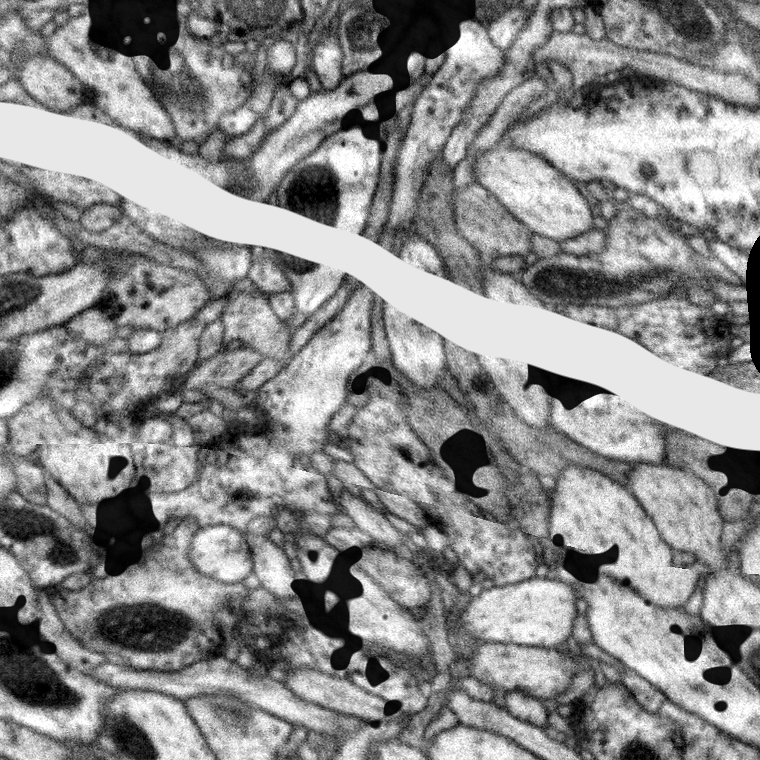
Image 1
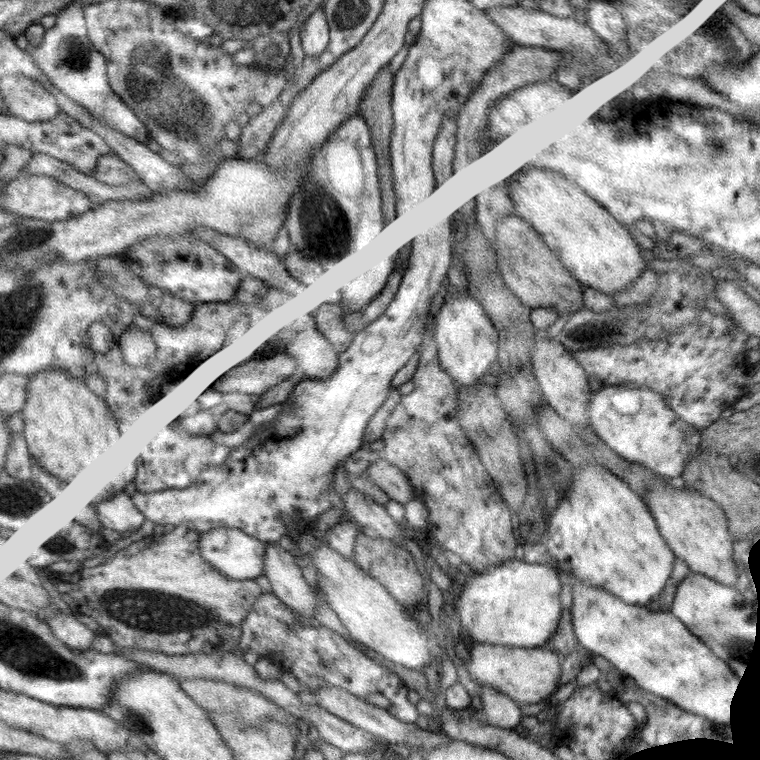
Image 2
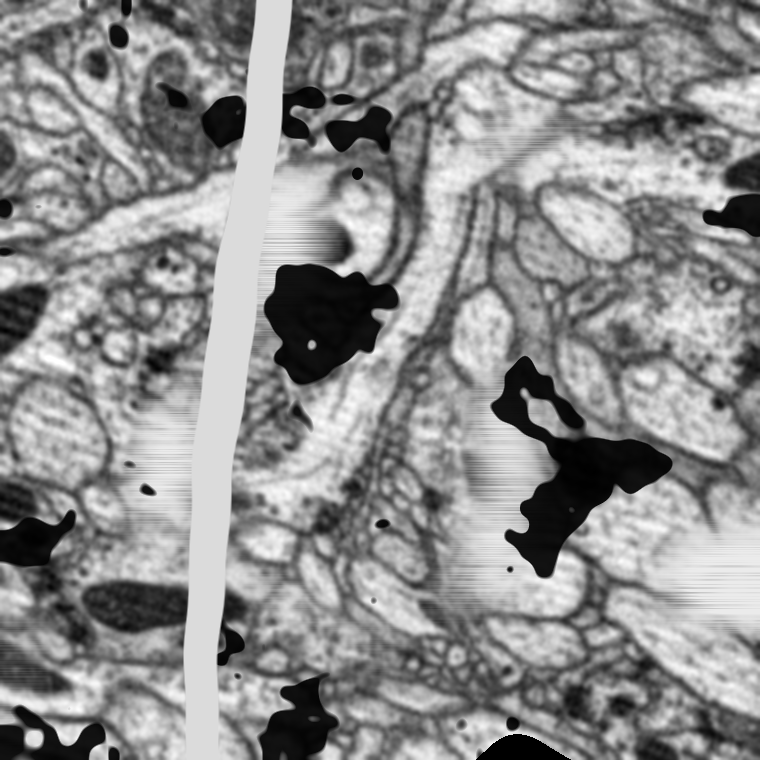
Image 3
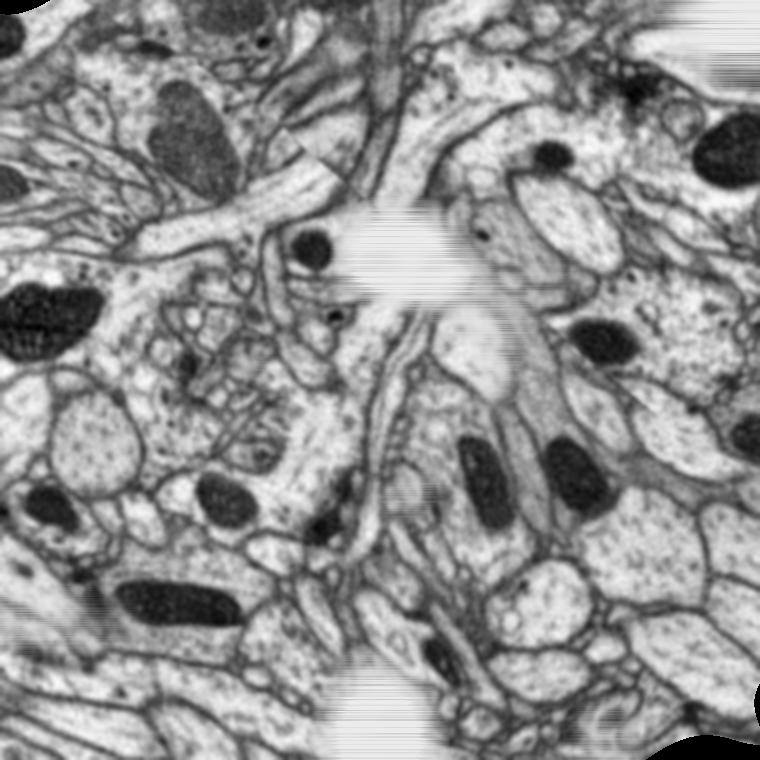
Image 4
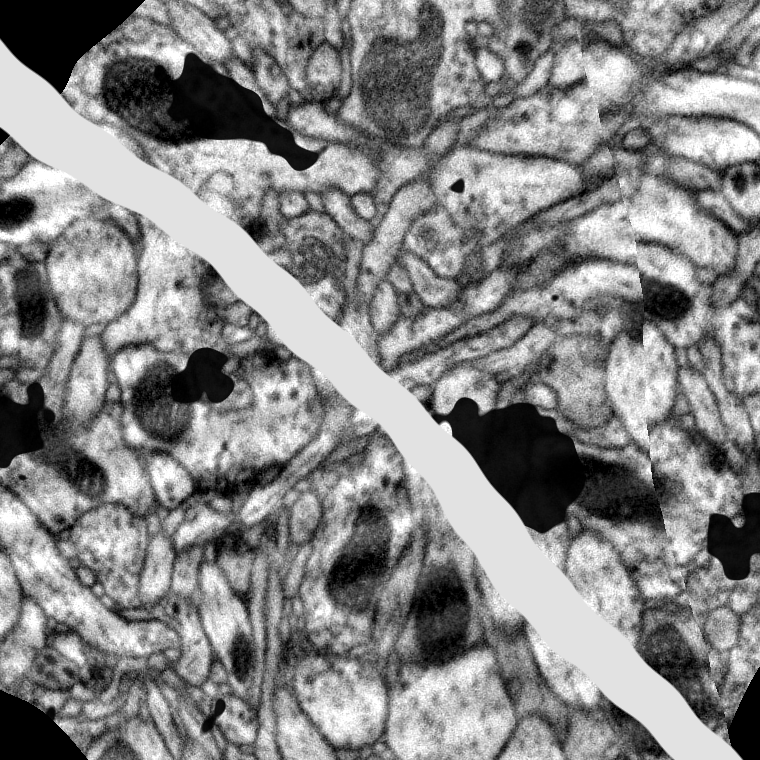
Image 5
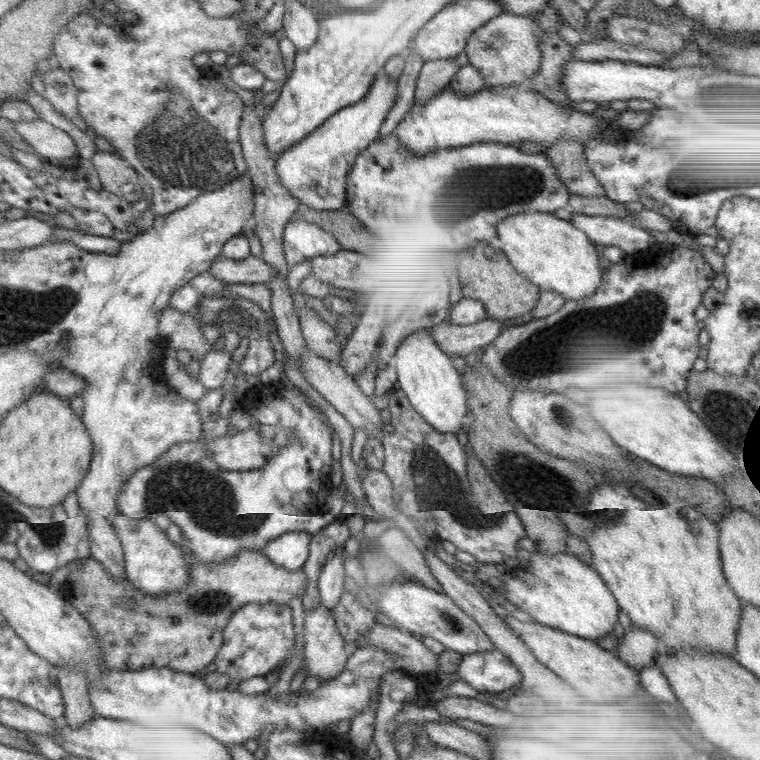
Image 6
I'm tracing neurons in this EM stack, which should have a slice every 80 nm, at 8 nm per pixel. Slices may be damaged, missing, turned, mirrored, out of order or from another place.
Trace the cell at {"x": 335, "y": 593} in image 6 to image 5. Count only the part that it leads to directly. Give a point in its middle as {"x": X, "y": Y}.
{"x": 207, "y": 524}

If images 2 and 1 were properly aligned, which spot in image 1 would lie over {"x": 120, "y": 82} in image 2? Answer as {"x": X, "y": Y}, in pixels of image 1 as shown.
{"x": 142, "y": 74}

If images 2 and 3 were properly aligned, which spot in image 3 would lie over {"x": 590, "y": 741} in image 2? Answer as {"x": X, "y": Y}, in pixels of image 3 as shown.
{"x": 607, "y": 714}

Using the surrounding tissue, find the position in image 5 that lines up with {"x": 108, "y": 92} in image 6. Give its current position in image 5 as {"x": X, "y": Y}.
{"x": 387, "y": 1}

